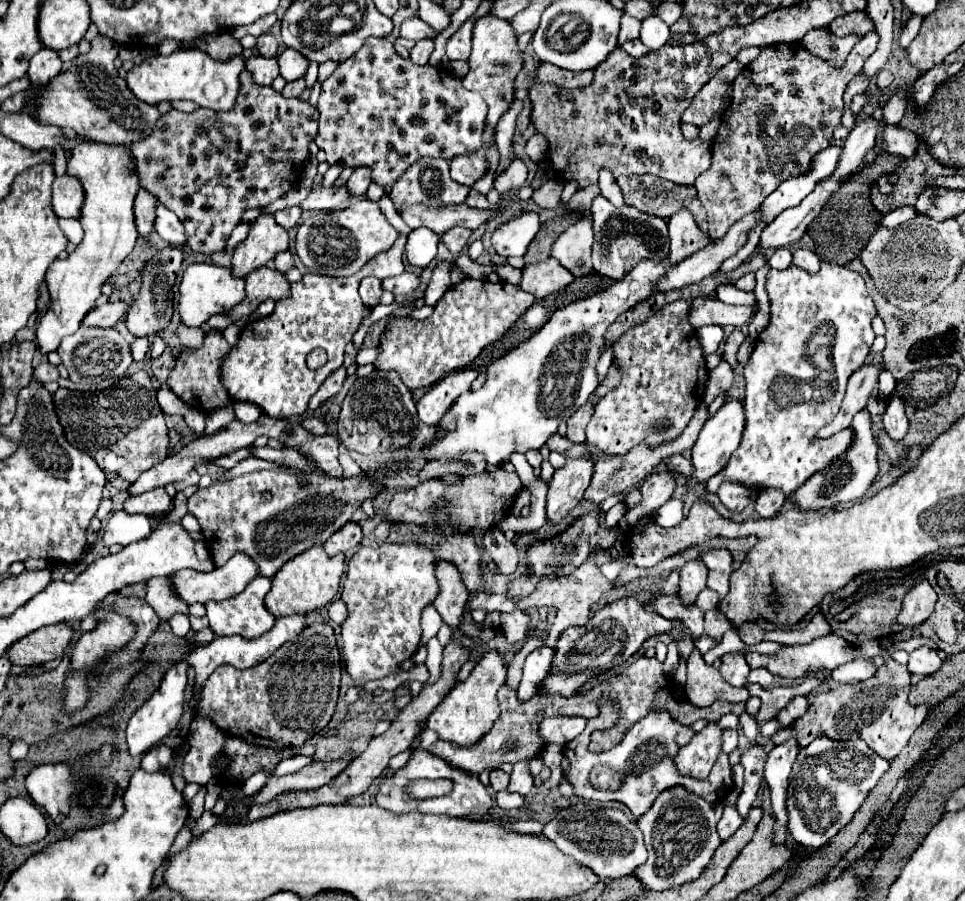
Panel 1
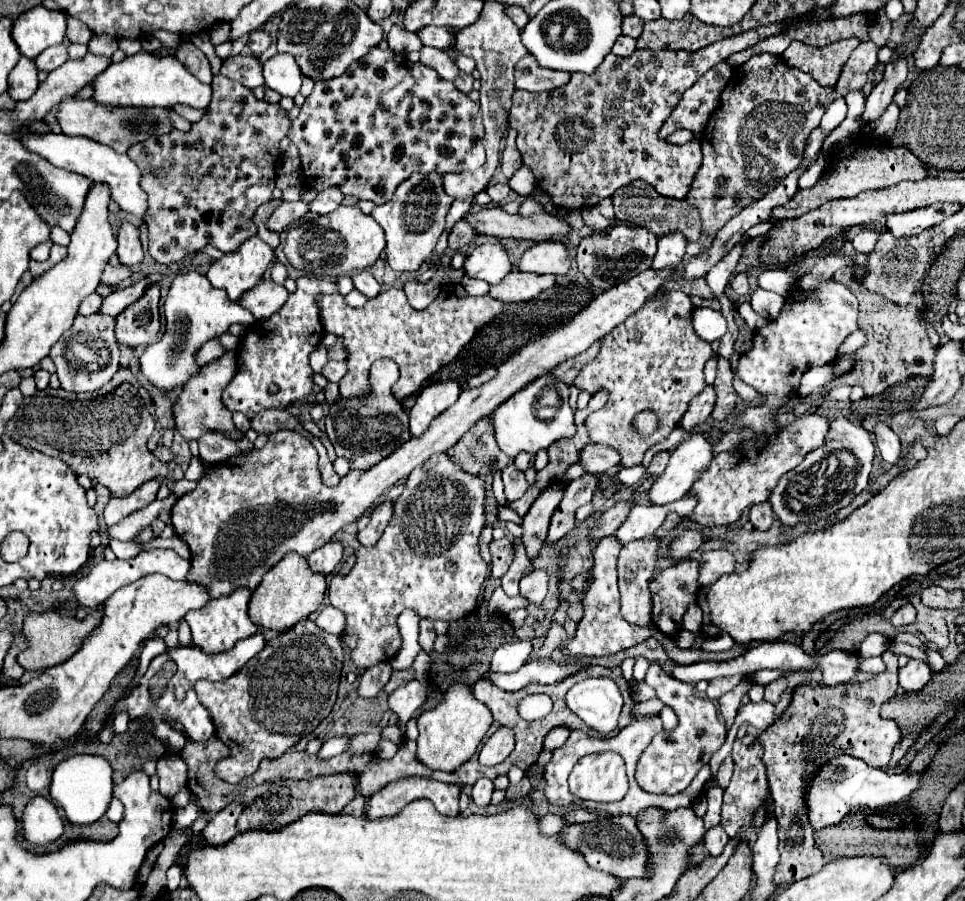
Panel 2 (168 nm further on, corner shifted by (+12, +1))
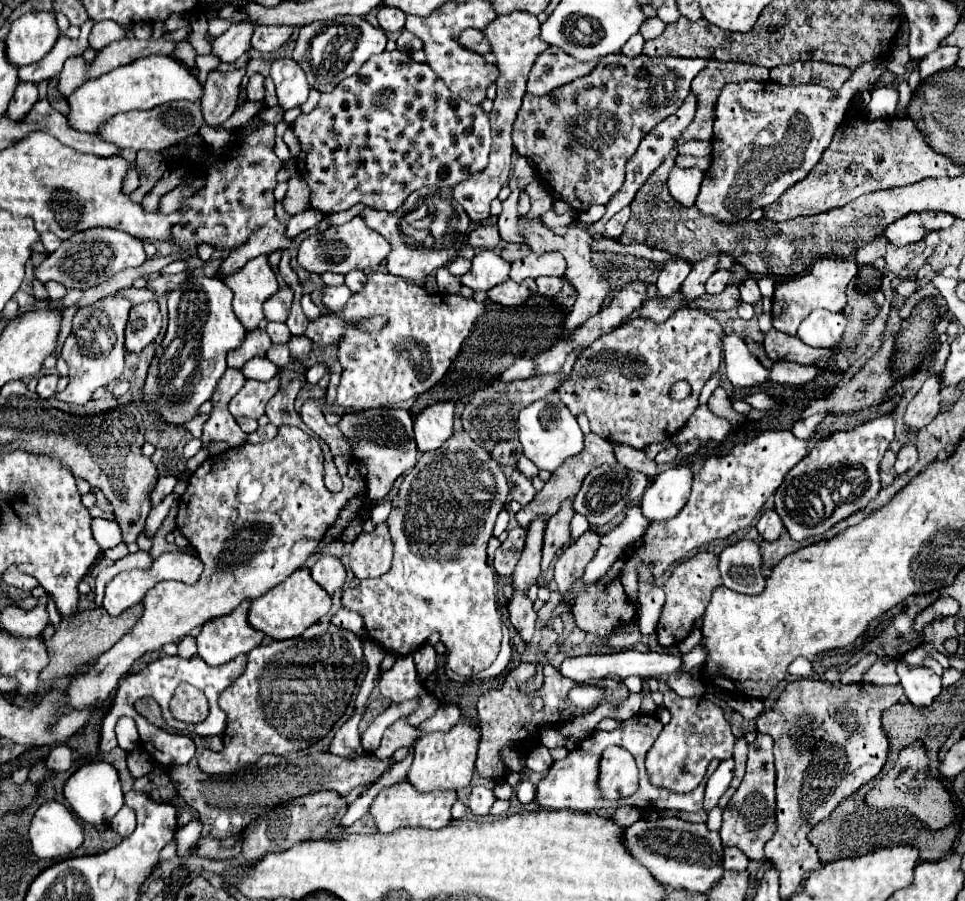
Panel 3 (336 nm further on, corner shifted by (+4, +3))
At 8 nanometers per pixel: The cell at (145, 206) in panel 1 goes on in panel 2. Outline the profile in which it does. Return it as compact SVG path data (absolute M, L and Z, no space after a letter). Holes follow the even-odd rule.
M124 222L116 236L118 260L124 266L138 266L144 260L144 250L140 244L140 230L130 222Z

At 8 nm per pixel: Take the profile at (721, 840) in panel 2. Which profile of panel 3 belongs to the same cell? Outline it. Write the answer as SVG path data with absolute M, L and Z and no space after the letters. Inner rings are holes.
M726 846L724 848L724 868L726 870L746 870L748 868L748 858L744 858L744 854L740 850L736 850L734 846Z

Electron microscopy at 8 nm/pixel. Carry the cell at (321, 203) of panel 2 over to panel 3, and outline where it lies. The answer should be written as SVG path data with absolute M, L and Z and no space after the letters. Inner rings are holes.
M308 208L308 210L304 210L304 212L298 212L298 214L294 214L294 216L290 218L290 224L288 224L286 234L294 238L294 236L298 236L300 232L318 226L318 224L322 222L322 218L324 218L324 214L320 214L318 210L312 210L312 208Z

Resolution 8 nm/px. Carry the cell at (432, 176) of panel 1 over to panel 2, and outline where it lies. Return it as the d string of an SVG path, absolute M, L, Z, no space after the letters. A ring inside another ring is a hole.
M416 174L404 184L400 184L392 200L382 206L376 206L370 214L386 234L386 264L396 272L420 270L420 266L428 260L446 228L446 214L450 206L452 200L444 192L442 178L436 174Z

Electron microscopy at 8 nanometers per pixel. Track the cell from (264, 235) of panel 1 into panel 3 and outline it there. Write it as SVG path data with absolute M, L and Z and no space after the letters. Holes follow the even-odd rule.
M252 258L244 270L236 270L236 274L228 274L228 278L222 280L234 292L232 308L238 320L246 330L258 328L258 322L264 318L264 300L280 288L268 258Z

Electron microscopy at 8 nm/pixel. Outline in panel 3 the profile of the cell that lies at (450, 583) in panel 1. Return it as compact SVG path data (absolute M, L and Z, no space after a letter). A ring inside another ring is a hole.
M432 644L420 646L420 650L414 652L414 662L422 678L426 678L436 668L436 650Z

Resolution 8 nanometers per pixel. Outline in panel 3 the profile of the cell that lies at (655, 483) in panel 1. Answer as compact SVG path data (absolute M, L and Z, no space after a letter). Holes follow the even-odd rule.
M588 530L576 542L572 542L558 556L554 564L554 580L560 594L566 594L574 580L578 580L584 572L584 566L596 554L596 546L600 546L600 532Z

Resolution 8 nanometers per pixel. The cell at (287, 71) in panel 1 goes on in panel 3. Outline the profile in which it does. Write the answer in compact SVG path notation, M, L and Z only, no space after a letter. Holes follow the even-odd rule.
M280 58L272 62L270 78L276 84L278 104L284 110L290 110L294 106L302 106L308 98L308 80L304 78L304 72L292 58Z

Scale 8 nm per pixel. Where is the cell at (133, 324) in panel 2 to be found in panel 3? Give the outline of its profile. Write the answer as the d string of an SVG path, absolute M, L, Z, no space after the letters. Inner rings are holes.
M142 302L132 306L130 320L126 326L126 350L142 352L144 346L152 344L162 328L162 314L158 302Z

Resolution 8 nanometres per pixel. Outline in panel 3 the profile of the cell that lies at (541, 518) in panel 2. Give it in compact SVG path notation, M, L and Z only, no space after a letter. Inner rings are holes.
M536 518L528 526L526 546L522 550L522 558L516 564L512 574L512 588L526 592L530 584L534 584L540 576L540 560L542 560L542 546L544 546L544 526L548 518Z

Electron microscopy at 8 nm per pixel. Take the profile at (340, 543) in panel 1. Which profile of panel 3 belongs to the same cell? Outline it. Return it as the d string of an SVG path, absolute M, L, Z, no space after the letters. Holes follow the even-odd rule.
M324 554L316 560L316 564L310 568L312 578L328 592L334 594L334 590L338 590L344 582L346 582L346 568L340 562L340 558Z

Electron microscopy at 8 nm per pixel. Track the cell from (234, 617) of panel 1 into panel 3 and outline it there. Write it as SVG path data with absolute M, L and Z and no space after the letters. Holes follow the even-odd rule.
M252 600L240 602L232 614L208 620L198 638L198 656L210 666L220 666L230 662L238 654L248 654L252 648L262 644L264 634L252 628L248 620L248 608Z

